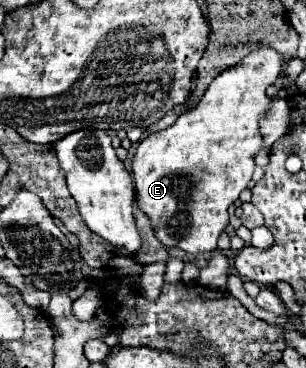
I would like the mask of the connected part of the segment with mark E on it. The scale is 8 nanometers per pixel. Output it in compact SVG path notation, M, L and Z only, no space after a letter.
M259 48L245 56L241 64L221 72L207 88L201 102L181 114L177 122L161 132L149 134L141 144L137 144L131 172L137 190L137 206L153 224L155 236L161 244L171 246L171 238L175 238L175 246L189 254L203 254L217 248L217 238L229 224L227 208L239 198L239 194L247 188L255 162L253 154L263 146L259 120L265 116L271 98L265 94L267 86L275 84L281 78L285 62L271 48Z

